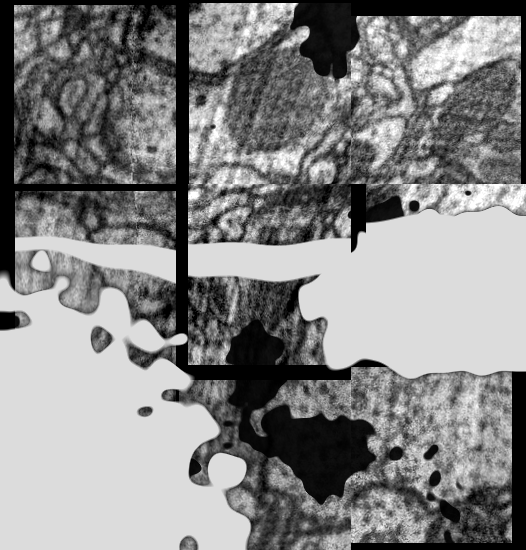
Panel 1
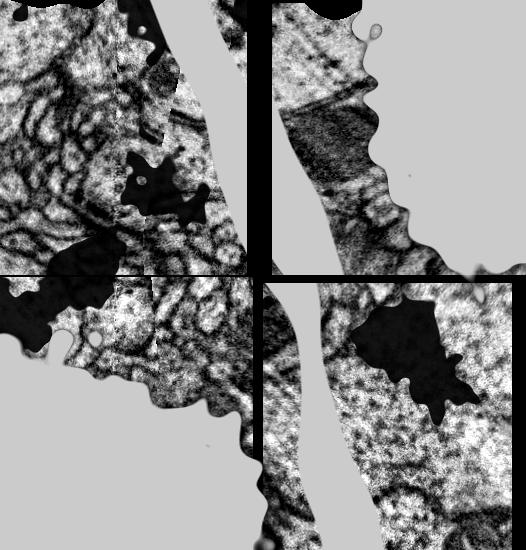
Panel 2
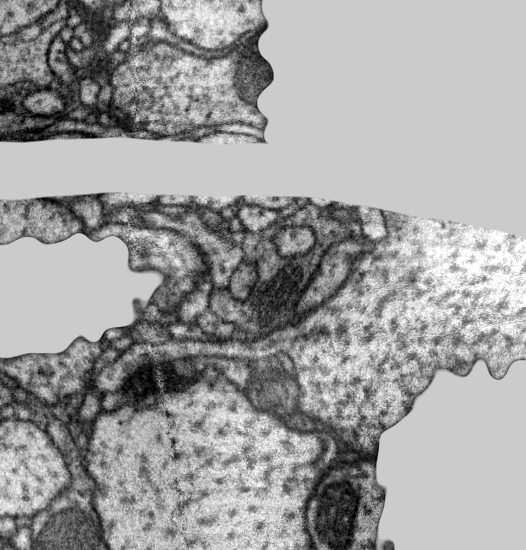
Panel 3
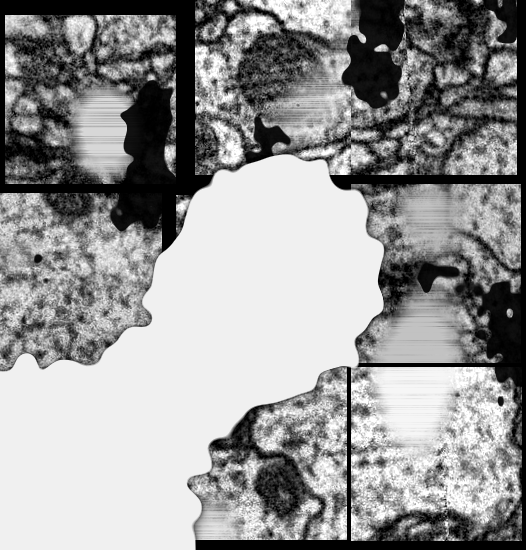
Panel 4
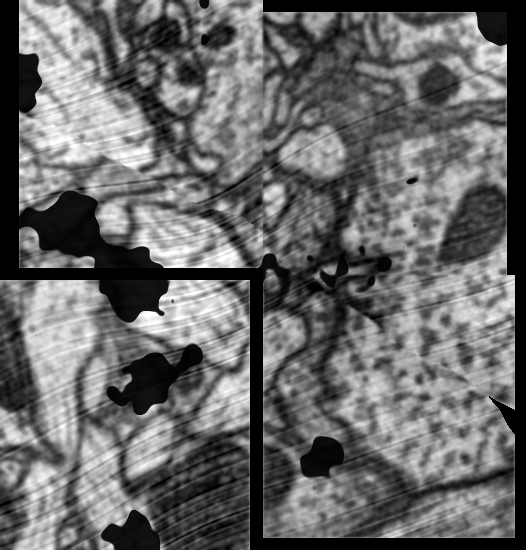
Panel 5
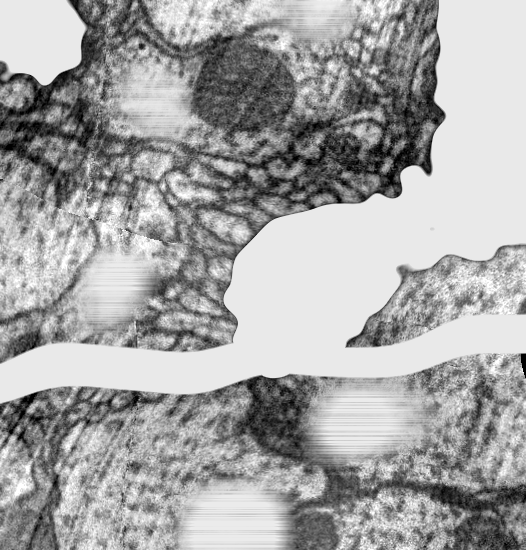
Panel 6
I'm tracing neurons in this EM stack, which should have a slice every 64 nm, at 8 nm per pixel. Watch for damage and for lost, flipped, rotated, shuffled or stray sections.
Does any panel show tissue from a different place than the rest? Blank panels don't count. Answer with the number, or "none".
5

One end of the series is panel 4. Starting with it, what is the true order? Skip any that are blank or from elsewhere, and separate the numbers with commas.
4, 6, 3, 2, 1

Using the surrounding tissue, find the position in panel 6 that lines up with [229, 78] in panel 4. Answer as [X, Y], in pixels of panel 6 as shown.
[308, 90]

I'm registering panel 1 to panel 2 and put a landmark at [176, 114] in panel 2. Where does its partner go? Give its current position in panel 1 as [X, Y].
[193, 67]

